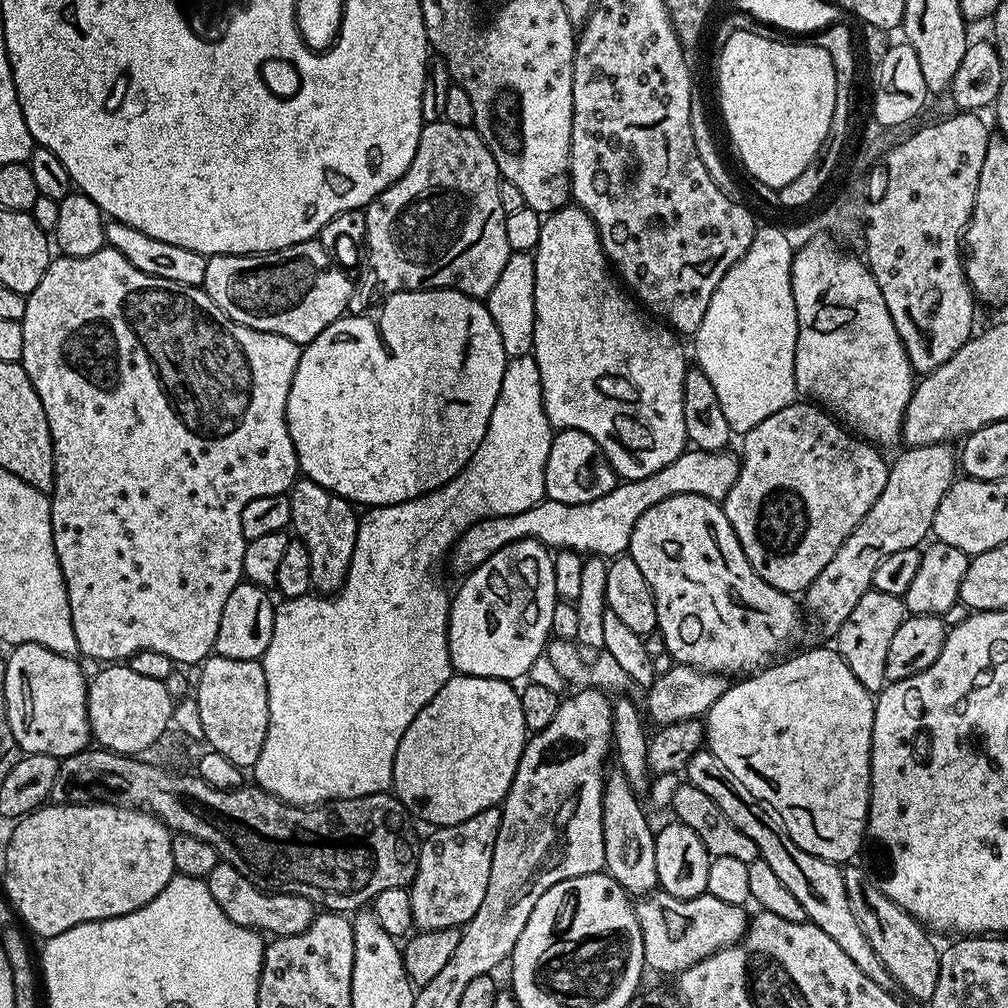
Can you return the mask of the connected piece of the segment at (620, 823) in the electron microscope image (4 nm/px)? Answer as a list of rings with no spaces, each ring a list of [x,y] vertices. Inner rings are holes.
[[[618,766],[611,767],[605,773],[602,796],[605,871],[618,881],[627,894],[636,898],[649,895],[659,887],[654,849],[656,835],[638,800],[637,793],[629,786],[625,772]]]

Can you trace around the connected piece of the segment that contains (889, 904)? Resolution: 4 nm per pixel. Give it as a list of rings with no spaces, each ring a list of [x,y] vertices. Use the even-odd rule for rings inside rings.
[[[856,866],[843,869],[846,898],[850,898],[850,909],[859,926],[867,934],[870,933],[873,950],[889,972],[895,987],[900,987],[906,995],[921,1002],[932,1000],[938,986],[941,949],[932,945],[925,925],[899,908],[890,898],[886,898],[875,879],[872,881],[862,869],[852,867]]]

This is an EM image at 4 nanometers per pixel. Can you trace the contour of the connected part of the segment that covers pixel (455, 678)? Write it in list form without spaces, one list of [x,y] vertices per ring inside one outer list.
[[[453,674],[446,682],[446,686],[442,686],[442,690],[438,690],[438,694],[434,694],[432,701],[414,718],[414,722],[410,722],[406,734],[402,734],[402,742],[398,742],[398,754],[394,758],[394,770],[392,771],[394,794],[404,804],[404,809],[417,821],[425,820],[426,823],[432,824],[431,826],[466,822],[466,818],[474,818],[474,814],[478,814],[482,810],[503,805],[504,798],[508,795],[510,786],[514,782],[514,774],[518,770],[518,762],[522,758],[522,750],[528,742],[529,735],[526,718],[522,718],[522,702],[519,691],[509,681],[495,680],[485,676]]]

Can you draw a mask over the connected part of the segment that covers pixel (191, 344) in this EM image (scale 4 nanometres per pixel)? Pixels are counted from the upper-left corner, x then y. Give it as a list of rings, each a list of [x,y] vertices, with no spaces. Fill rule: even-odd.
[[[105,246],[105,248],[103,248],[103,249],[102,249],[102,250],[98,250],[98,251],[97,251],[97,252],[95,252],[95,253],[94,253],[94,254],[86,254],[86,258],[74,258],[74,257],[73,257],[73,256],[66,256],[66,255],[63,255],[63,254],[60,254],[60,255],[57,255],[57,257],[58,257],[58,258],[57,258],[57,260],[56,260],[56,257],[55,257],[55,259],[53,259],[53,260],[52,260],[52,261],[51,261],[51,263],[49,263],[49,266],[48,266],[48,269],[47,269],[47,270],[46,270],[46,274],[42,274],[42,282],[38,282],[38,286],[34,286],[34,290],[33,290],[33,291],[32,291],[32,292],[29,292],[29,293],[27,293],[27,297],[28,297],[28,301],[27,301],[27,302],[26,302],[26,314],[25,314],[25,315],[24,315],[24,319],[23,319],[23,320],[21,320],[21,321],[20,321],[20,325],[21,325],[21,326],[22,326],[22,358],[21,358],[21,359],[20,359],[20,363],[21,363],[21,364],[23,364],[23,365],[24,365],[24,369],[25,369],[25,370],[26,370],[26,374],[27,374],[27,375],[28,375],[28,377],[29,377],[29,378],[30,378],[30,382],[31,382],[31,383],[32,383],[32,385],[33,385],[33,386],[34,386],[34,390],[35,390],[35,391],[36,391],[36,393],[37,393],[37,394],[38,394],[38,398],[39,398],[39,399],[40,399],[40,401],[41,401],[41,402],[42,402],[42,410],[46,410],[46,422],[47,422],[47,423],[48,423],[48,425],[49,425],[49,426],[50,426],[50,434],[51,434],[51,435],[52,435],[52,449],[53,449],[53,450],[54,450],[54,462],[55,462],[55,463],[56,463],[56,484],[55,484],[55,486],[53,486],[53,487],[52,487],[52,490],[51,490],[51,493],[50,493],[50,499],[51,499],[51,501],[52,501],[52,533],[53,533],[53,534],[54,534],[54,550],[55,550],[55,551],[56,551],[56,553],[57,553],[57,554],[58,554],[58,562],[59,562],[59,563],[60,563],[60,569],[61,569],[61,570],[62,570],[62,578],[63,578],[63,579],[64,579],[64,581],[65,581],[65,582],[66,582],[66,594],[67,594],[67,595],[68,595],[68,601],[69,601],[69,602],[70,602],[70,614],[71,614],[71,615],[72,615],[72,621],[73,621],[73,622],[74,622],[74,638],[78,638],[78,646],[79,646],[79,647],[80,647],[80,656],[81,656],[81,657],[84,657],[84,658],[86,658],[86,656],[89,656],[89,658],[90,658],[90,659],[92,659],[92,660],[104,660],[104,661],[100,661],[100,662],[124,662],[124,661],[127,661],[127,659],[128,659],[128,657],[129,657],[129,656],[133,656],[133,655],[134,655],[134,654],[138,654],[138,653],[139,653],[139,652],[141,652],[141,651],[142,651],[142,650],[158,650],[158,654],[166,654],[166,655],[167,655],[167,656],[168,656],[168,657],[169,657],[169,658],[171,658],[171,660],[172,660],[172,661],[173,661],[173,662],[175,662],[175,663],[176,663],[176,664],[177,664],[177,665],[180,665],[180,666],[188,666],[188,665],[184,665],[184,664],[193,664],[193,666],[196,666],[196,665],[199,665],[199,664],[200,664],[200,663],[201,663],[201,662],[203,662],[203,661],[205,661],[205,660],[207,660],[207,659],[208,659],[208,657],[209,657],[209,656],[211,656],[211,655],[213,655],[213,652],[214,652],[214,649],[215,649],[215,647],[216,647],[216,639],[217,639],[217,638],[218,638],[218,626],[219,626],[219,625],[220,625],[220,623],[222,623],[222,606],[226,606],[226,602],[227,602],[227,600],[228,600],[228,599],[230,599],[230,593],[232,593],[232,591],[234,591],[234,589],[235,589],[235,588],[237,588],[237,587],[238,587],[238,586],[239,586],[239,584],[241,584],[241,582],[242,582],[242,581],[243,581],[243,580],[244,580],[244,567],[243,567],[243,566],[242,566],[242,554],[246,554],[246,546],[247,546],[247,545],[248,545],[248,541],[247,541],[247,540],[245,540],[245,539],[244,539],[244,535],[243,535],[243,534],[242,534],[242,510],[246,510],[246,502],[254,502],[254,498],[266,498],[266,497],[267,497],[267,496],[282,496],[282,495],[285,495],[285,493],[287,493],[287,492],[288,492],[288,491],[289,491],[289,489],[291,489],[291,487],[292,487],[292,485],[293,485],[293,484],[295,484],[295,483],[296,483],[296,481],[297,481],[297,479],[298,479],[298,458],[297,458],[297,457],[296,457],[296,451],[295,451],[295,450],[294,450],[294,442],[290,442],[290,430],[289,430],[289,429],[288,429],[288,423],[287,423],[287,422],[286,422],[286,398],[288,398],[288,397],[289,397],[289,396],[290,396],[290,382],[294,382],[294,370],[298,370],[298,358],[299,358],[299,357],[300,357],[300,354],[301,354],[301,351],[302,351],[302,348],[301,348],[301,345],[298,345],[298,344],[295,344],[295,343],[294,343],[294,342],[290,342],[290,338],[282,338],[282,334],[274,334],[274,333],[273,333],[273,332],[263,332],[263,331],[262,331],[262,330],[254,330],[254,329],[253,329],[253,328],[251,328],[251,327],[250,327],[250,326],[246,326],[246,325],[245,325],[245,324],[239,324],[239,323],[238,323],[238,322],[234,322],[234,321],[233,321],[233,320],[232,320],[232,319],[230,319],[230,318],[229,318],[229,316],[228,316],[228,315],[227,315],[227,314],[225,314],[225,313],[224,313],[224,311],[223,311],[223,310],[222,310],[222,309],[220,309],[220,307],[218,307],[218,305],[216,305],[216,303],[214,303],[214,301],[213,301],[213,300],[212,300],[212,299],[210,299],[210,297],[209,297],[209,296],[208,296],[208,294],[207,294],[207,292],[205,292],[205,291],[204,291],[204,289],[203,289],[203,287],[199,287],[199,288],[195,288],[195,287],[194,287],[194,286],[186,286],[186,285],[185,285],[185,284],[183,284],[183,283],[182,283],[182,282],[170,282],[170,281],[169,281],[169,280],[167,280],[167,279],[166,279],[166,278],[154,278],[154,274],[146,274],[146,273],[145,273],[145,272],[143,272],[143,271],[142,271],[142,270],[138,270],[138,266],[134,266],[134,262],[130,262],[130,261],[129,261],[129,260],[127,260],[127,259],[126,259],[126,258],[122,258],[122,254],[118,254],[118,250],[114,250],[114,249],[113,249],[113,248],[110,248],[110,247],[107,247],[107,246]]]

